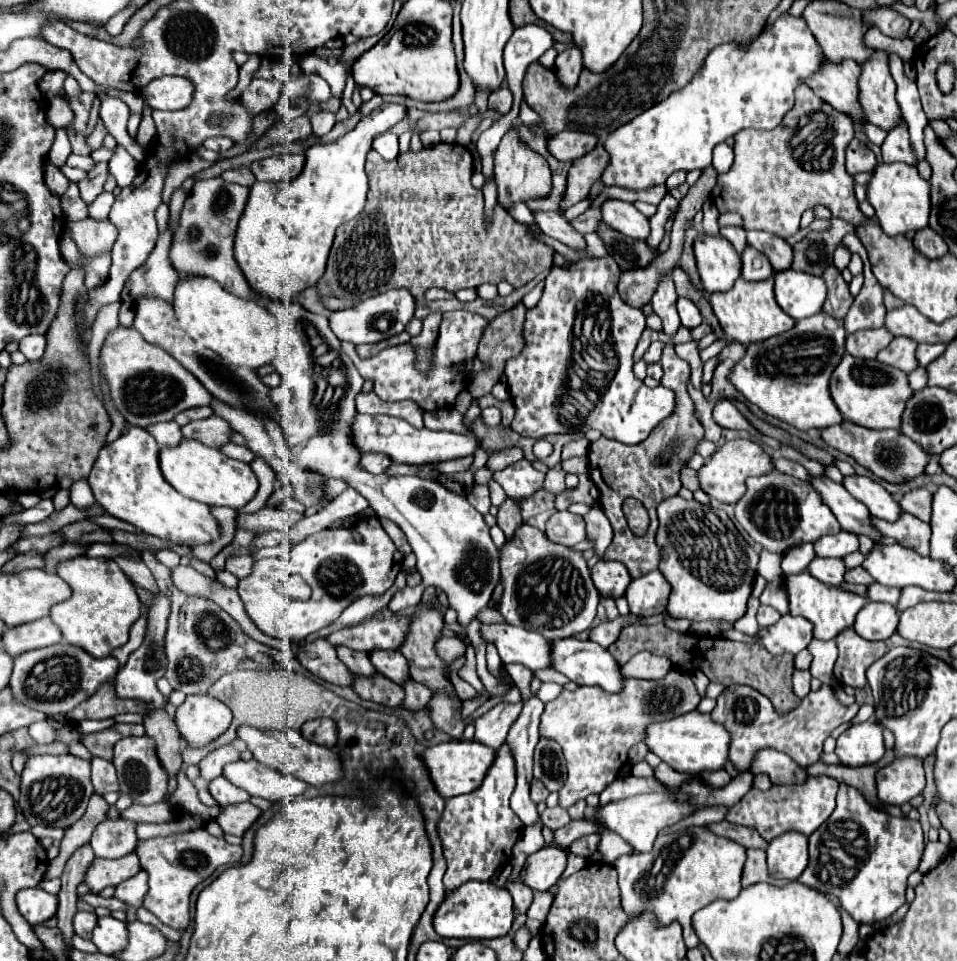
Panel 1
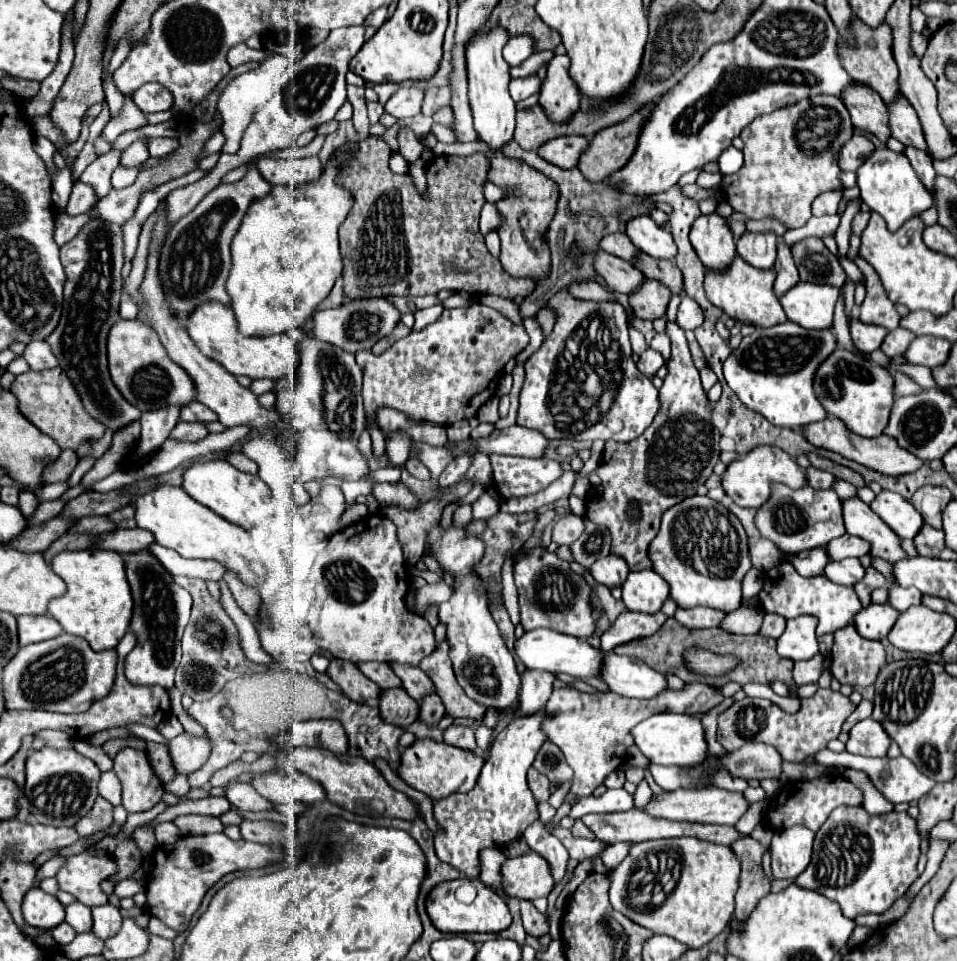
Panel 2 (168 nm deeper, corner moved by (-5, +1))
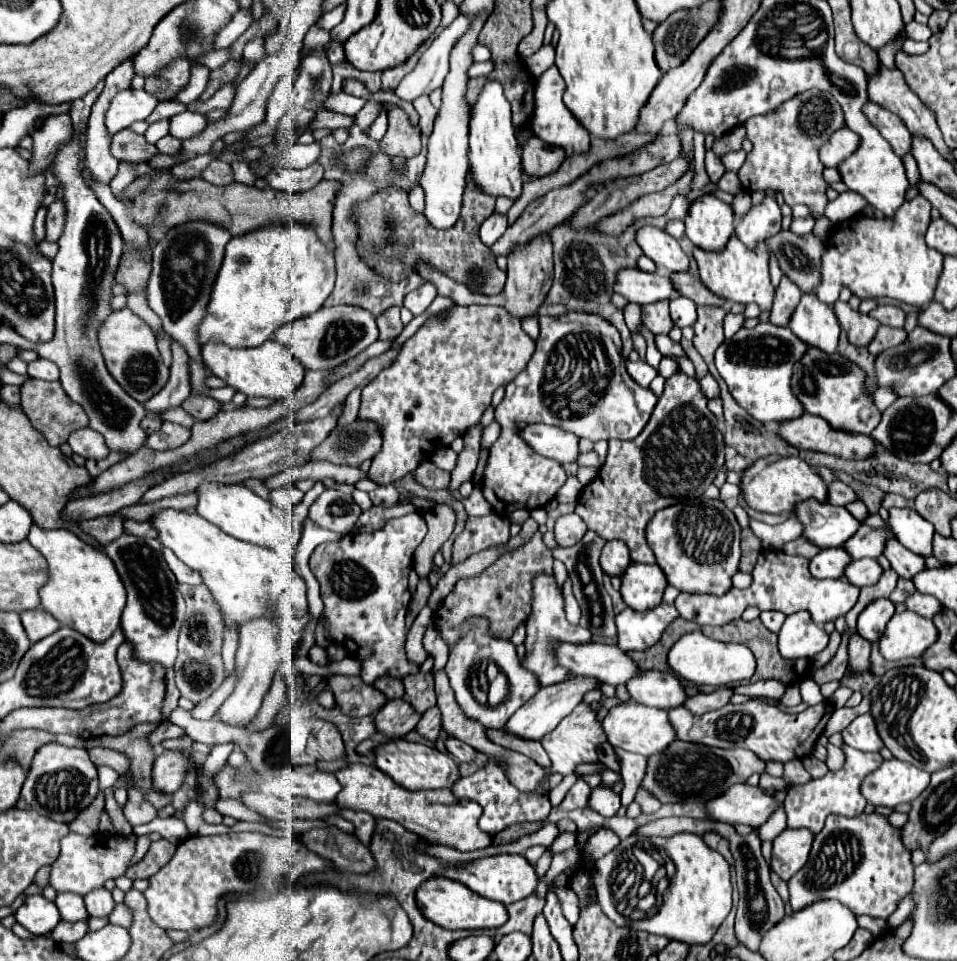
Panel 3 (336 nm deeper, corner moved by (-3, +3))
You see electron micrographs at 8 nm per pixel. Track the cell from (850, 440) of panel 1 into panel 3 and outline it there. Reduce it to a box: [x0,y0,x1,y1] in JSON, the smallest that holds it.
[779,414,877,460]

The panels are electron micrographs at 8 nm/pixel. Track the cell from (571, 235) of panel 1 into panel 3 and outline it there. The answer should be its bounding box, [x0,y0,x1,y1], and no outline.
[615,268,675,304]

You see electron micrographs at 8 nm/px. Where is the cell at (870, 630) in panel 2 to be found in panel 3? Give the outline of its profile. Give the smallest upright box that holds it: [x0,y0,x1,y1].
[857,600,895,642]

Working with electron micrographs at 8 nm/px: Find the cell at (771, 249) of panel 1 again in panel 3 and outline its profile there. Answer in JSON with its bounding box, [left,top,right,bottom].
[771,276,801,326]

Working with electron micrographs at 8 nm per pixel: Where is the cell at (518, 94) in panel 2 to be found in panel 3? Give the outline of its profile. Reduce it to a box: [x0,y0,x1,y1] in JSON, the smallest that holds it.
[525,46,555,78]

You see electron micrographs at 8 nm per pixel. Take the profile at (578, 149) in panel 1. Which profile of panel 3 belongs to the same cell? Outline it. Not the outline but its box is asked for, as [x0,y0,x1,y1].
[521,136,565,176]

